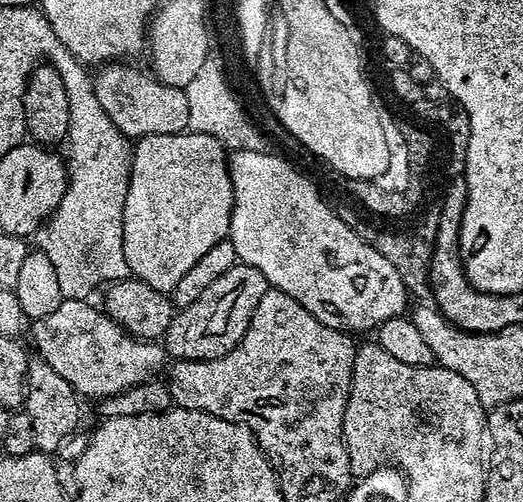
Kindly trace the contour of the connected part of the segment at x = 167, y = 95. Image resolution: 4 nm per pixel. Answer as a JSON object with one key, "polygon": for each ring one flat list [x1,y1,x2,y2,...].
{"polygon":[[116,60,100,65,93,74,97,104,101,104,101,108,109,116,109,120,113,120,115,127,129,140,138,140,150,134,184,133,189,124,189,96,186,89,169,87,159,82,150,73,142,74,141,71,134,70,133,67,127,65,131,64,124,64,122,61]]}

